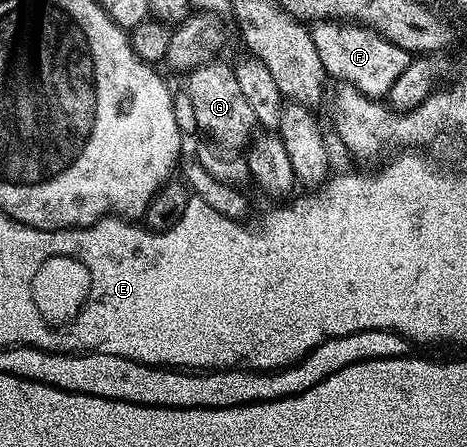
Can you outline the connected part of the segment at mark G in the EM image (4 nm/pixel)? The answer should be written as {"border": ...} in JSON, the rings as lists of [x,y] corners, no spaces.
{"border":[[[213,62],[190,73],[187,94],[198,126],[223,147],[220,149],[241,152],[252,143],[259,125],[253,106],[237,81],[234,67],[219,63]]]}

